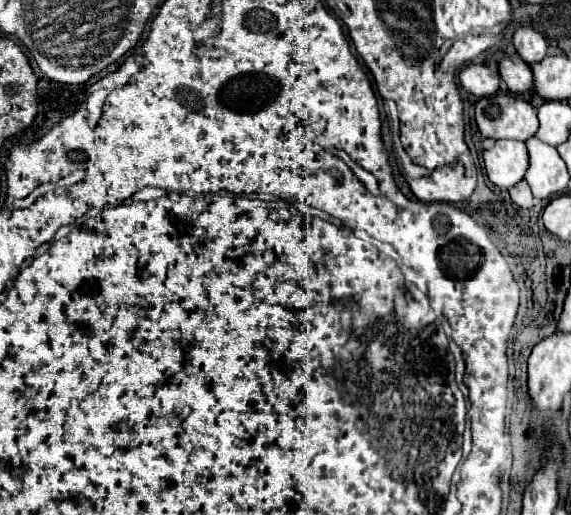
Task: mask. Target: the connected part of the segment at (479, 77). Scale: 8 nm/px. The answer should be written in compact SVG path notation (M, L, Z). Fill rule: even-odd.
M467 64L459 72L461 86L473 96L493 96L499 90L499 72L485 64Z

